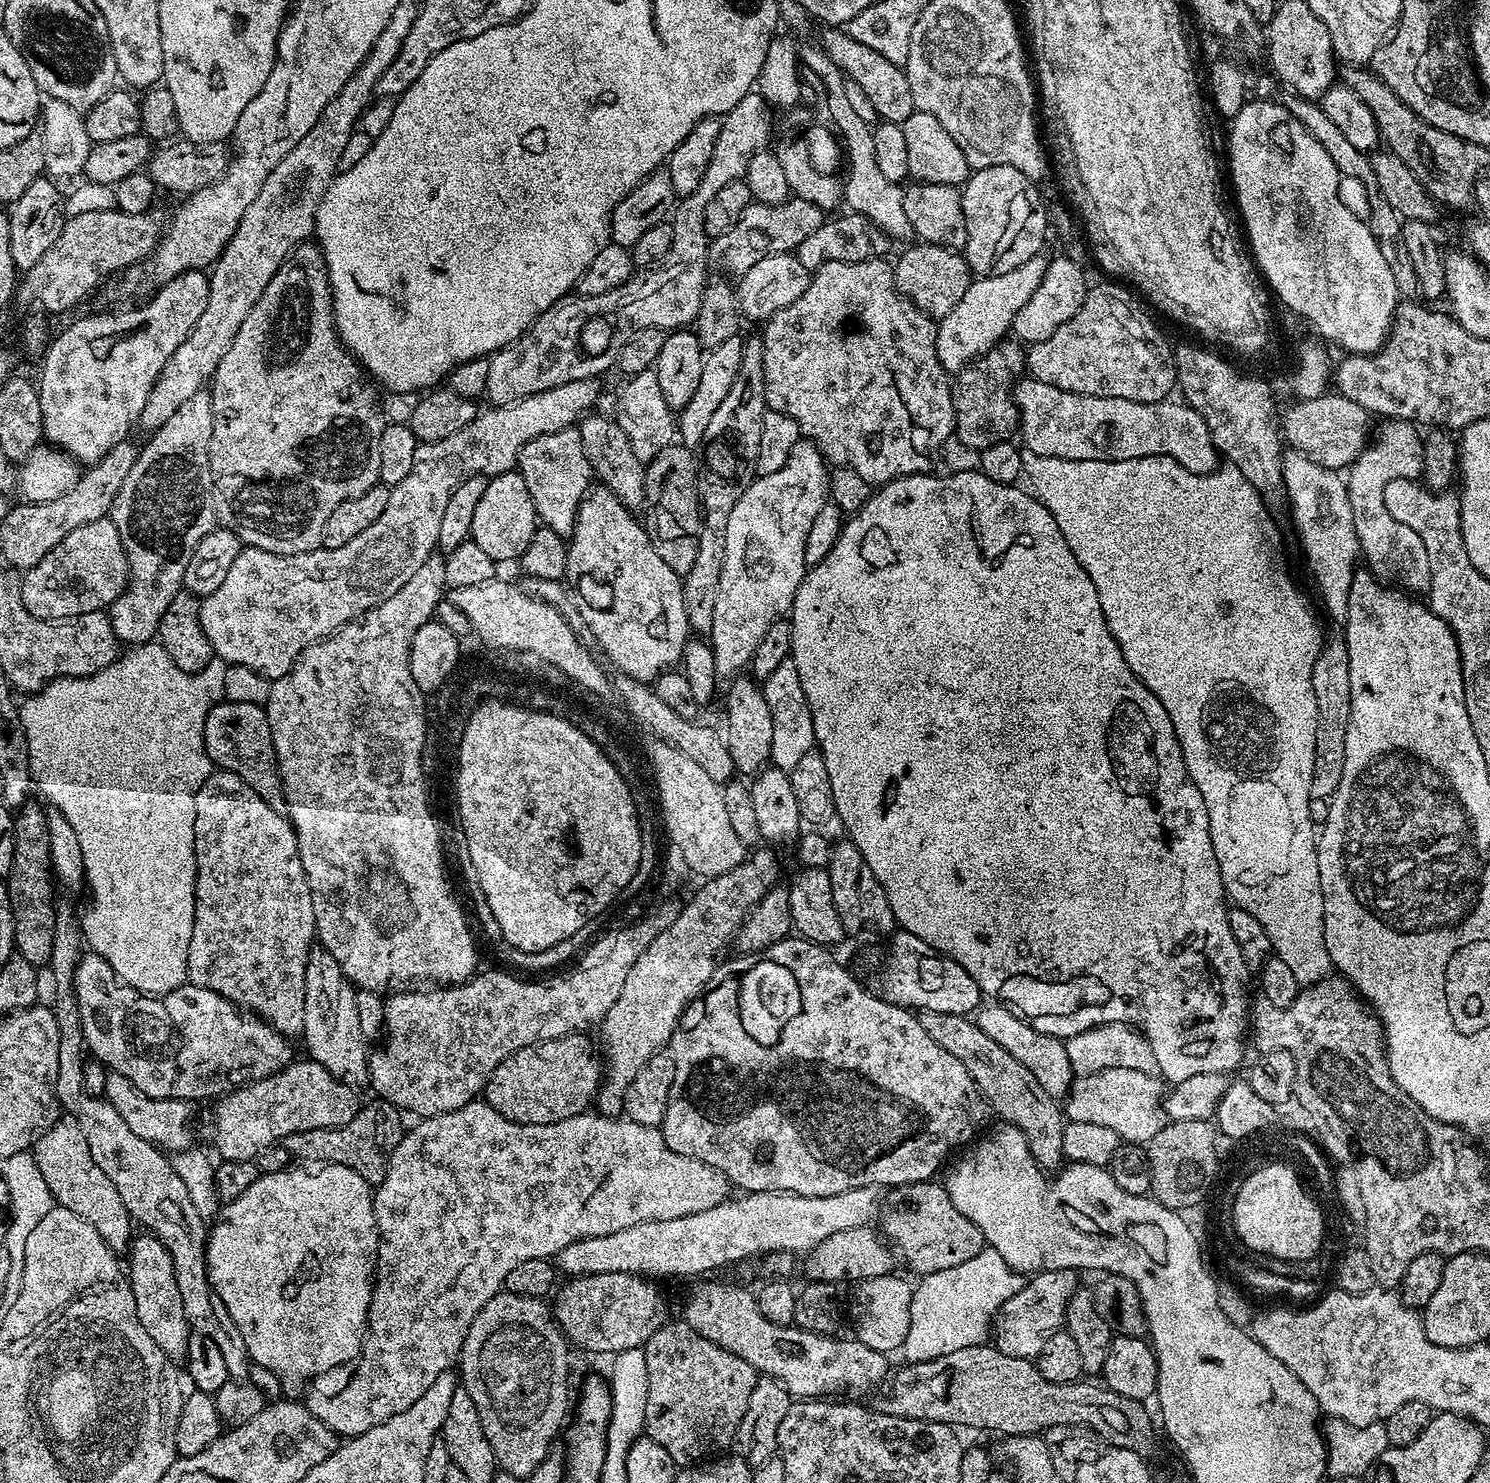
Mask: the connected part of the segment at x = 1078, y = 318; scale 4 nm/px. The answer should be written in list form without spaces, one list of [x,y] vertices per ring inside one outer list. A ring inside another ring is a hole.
[[[1112,282],[1114,284],[1096,284],[1093,283],[1089,287],[1086,298],[1082,302],[1082,306],[1078,310],[1078,314],[1074,314],[1074,318],[1070,318],[1070,322],[1062,322],[1062,326],[1058,326],[1058,330],[1054,330],[1054,334],[1050,338],[1046,338],[1042,342],[1031,345],[1026,352],[1026,368],[1030,373],[1031,379],[1038,382],[1050,382],[1050,386],[1058,386],[1058,390],[1070,390],[1074,394],[1094,394],[1095,396],[1105,396],[1106,398],[1126,398],[1130,402],[1146,402],[1153,404],[1159,400],[1169,399],[1171,388],[1177,387],[1176,383],[1176,358],[1174,355],[1173,345],[1168,345],[1168,340],[1162,333],[1156,329],[1156,324],[1140,309],[1140,304],[1123,288],[1123,283]]]

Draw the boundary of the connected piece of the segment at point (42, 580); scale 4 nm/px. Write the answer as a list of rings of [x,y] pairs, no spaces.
[[[105,518],[70,530],[42,562],[23,573],[22,602],[34,618],[69,620],[111,608],[127,586],[128,555],[114,522]]]

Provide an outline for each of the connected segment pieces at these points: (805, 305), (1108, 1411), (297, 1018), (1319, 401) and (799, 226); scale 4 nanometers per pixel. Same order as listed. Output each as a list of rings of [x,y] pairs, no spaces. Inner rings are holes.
[[[873,258],[866,262],[826,262],[811,273],[806,294],[790,302],[790,306],[775,312],[763,325],[764,369],[766,370],[764,397],[768,400],[768,407],[773,412],[787,412],[790,418],[794,418],[794,422],[798,422],[801,437],[819,446],[833,465],[856,468],[858,474],[862,474],[862,478],[866,478],[868,484],[879,486],[890,483],[898,476],[931,473],[935,469],[932,467],[940,460],[941,446],[953,439],[956,430],[950,373],[942,366],[942,362],[938,362],[936,326],[937,321],[933,317],[927,316],[925,312],[915,308],[911,302],[900,295],[899,290],[896,289],[893,265],[887,259]]]
[[[988,1342],[966,1346],[966,1350],[954,1350],[954,1354],[942,1354],[942,1358],[917,1364],[908,1362],[903,1366],[905,1368],[900,1368],[897,1372],[895,1369],[891,1373],[888,1393],[878,1404],[879,1411],[891,1416],[901,1416],[904,1420],[950,1424],[961,1429],[985,1428],[988,1432],[1000,1432],[1001,1437],[1043,1434],[1054,1426],[1078,1426],[1089,1428],[1105,1445],[1134,1450],[1145,1458],[1151,1457],[1151,1452],[1156,1448],[1158,1428],[1154,1423],[1153,1413],[1152,1416],[1148,1413],[1149,1405],[1145,1401],[1122,1398],[1122,1394],[1114,1394],[1114,1390],[1104,1387],[1103,1383],[1089,1382],[1084,1378],[1065,1384],[1050,1382],[1042,1378],[1031,1359],[1011,1357]]]
[[[223,770],[213,771],[198,790],[194,802],[194,854],[196,855],[196,901],[194,902],[194,934],[190,934],[187,983],[197,984],[206,990],[214,990],[233,1004],[257,1015],[289,1038],[299,1037],[304,1031],[304,1007],[306,1006],[306,962],[312,953],[316,935],[314,902],[310,902],[310,886],[306,882],[306,870],[302,870],[302,858],[298,854],[296,832],[281,812],[275,812],[266,801],[241,776]]]
[[[1325,394],[1309,400],[1297,399],[1282,420],[1282,436],[1287,447],[1298,451],[1319,466],[1347,469],[1370,444],[1370,414],[1358,402],[1339,394]]]
[[[790,198],[785,204],[757,204],[751,202],[746,206],[741,220],[736,222],[730,230],[726,230],[720,237],[711,241],[708,258],[713,269],[721,268],[724,272],[742,274],[762,262],[770,254],[783,252],[795,253],[796,248],[810,234],[818,230],[826,219],[825,209],[814,206],[814,202],[806,202]]]

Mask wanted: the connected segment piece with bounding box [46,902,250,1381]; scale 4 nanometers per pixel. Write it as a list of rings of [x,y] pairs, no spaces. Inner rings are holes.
[[[64,902],[57,903],[56,925],[54,926],[54,950],[50,950],[50,962],[47,971],[52,971],[52,984],[56,987],[56,1004],[54,1011],[58,1022],[58,1082],[56,1097],[61,1109],[82,1126],[82,1134],[86,1138],[86,1146],[90,1146],[90,1154],[94,1162],[98,1162],[102,1174],[114,1182],[122,1203],[132,1215],[133,1221],[140,1224],[141,1229],[156,1236],[166,1250],[170,1250],[170,1262],[174,1262],[174,1278],[178,1282],[178,1291],[182,1298],[182,1310],[186,1310],[188,1326],[192,1332],[206,1334],[211,1338],[222,1359],[226,1362],[226,1370],[233,1380],[247,1381],[250,1361],[246,1342],[242,1342],[242,1333],[234,1326],[234,1318],[222,1306],[216,1292],[210,1286],[208,1267],[206,1266],[206,1246],[208,1245],[209,1229],[205,1217],[194,1210],[194,1202],[190,1202],[190,1194],[186,1190],[186,1182],[178,1178],[171,1159],[155,1144],[146,1142],[146,1138],[138,1138],[130,1126],[126,1126],[122,1114],[114,1110],[114,1106],[104,1096],[86,1094],[82,1086],[82,1074],[86,1063],[86,1045],[82,1030],[82,1014],[76,997],[74,978],[80,965],[81,956],[85,955],[86,941],[81,921],[72,913],[72,908]]]

